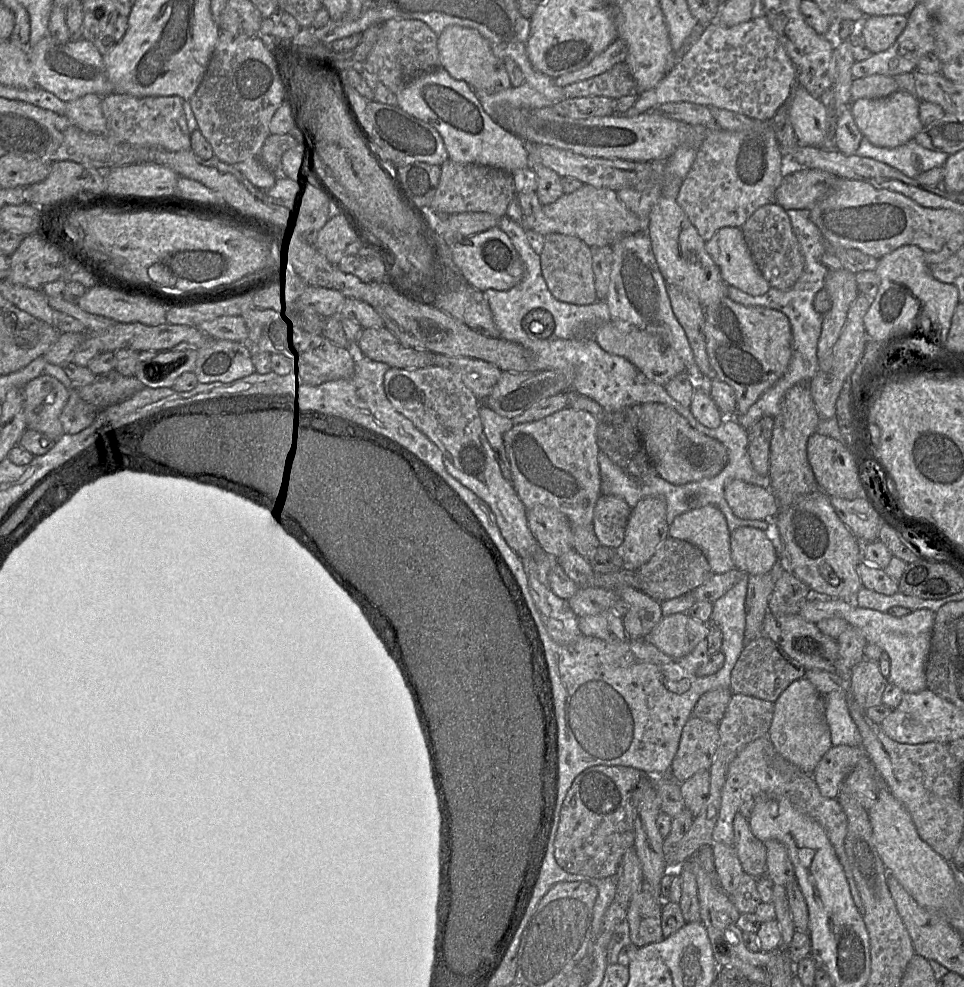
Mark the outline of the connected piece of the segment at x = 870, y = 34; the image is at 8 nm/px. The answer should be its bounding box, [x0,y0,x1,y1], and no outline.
[859,15,906,54]

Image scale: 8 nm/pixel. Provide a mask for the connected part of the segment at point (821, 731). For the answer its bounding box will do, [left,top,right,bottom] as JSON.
[768,677,832,775]

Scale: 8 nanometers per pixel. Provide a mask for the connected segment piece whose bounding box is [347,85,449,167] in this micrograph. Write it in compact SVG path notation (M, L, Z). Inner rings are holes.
M347 85L347 92L366 130L399 167L415 162L441 166L449 159L443 138L430 124L413 117L398 106L369 100L349 85Z

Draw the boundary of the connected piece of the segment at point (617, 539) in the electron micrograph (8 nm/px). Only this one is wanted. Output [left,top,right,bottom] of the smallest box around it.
[593,495,631,549]

